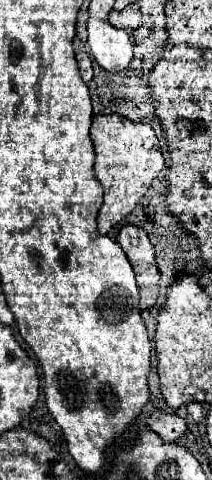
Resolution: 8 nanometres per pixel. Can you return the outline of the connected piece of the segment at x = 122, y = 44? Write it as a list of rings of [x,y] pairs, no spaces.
[[[88,20],[88,46],[94,60],[108,72],[124,70],[132,60],[132,40],[128,32],[114,28],[108,20]]]

